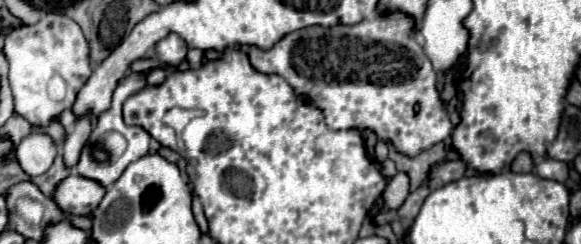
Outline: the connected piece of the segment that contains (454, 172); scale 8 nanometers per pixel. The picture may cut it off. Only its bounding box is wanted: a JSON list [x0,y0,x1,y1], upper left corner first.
[428,160,466,190]

